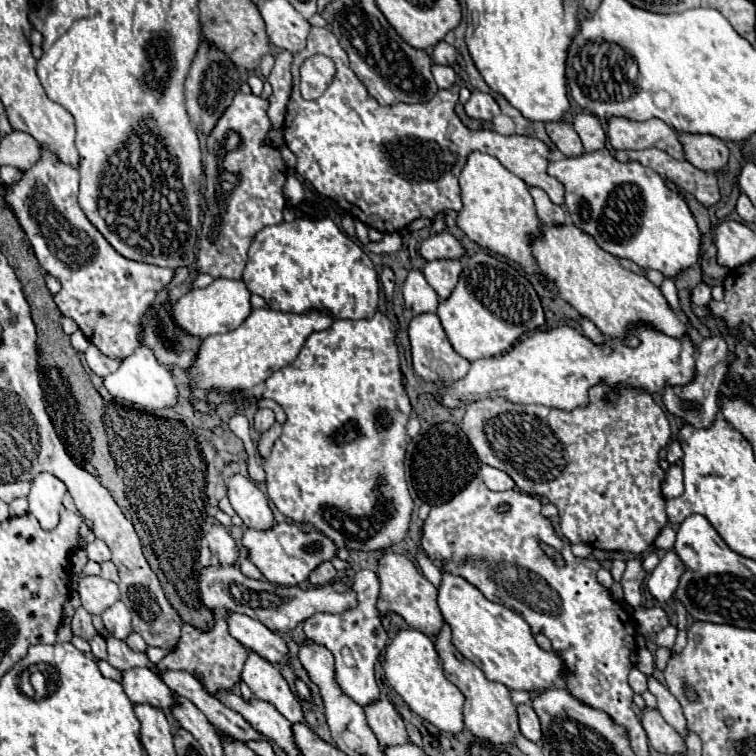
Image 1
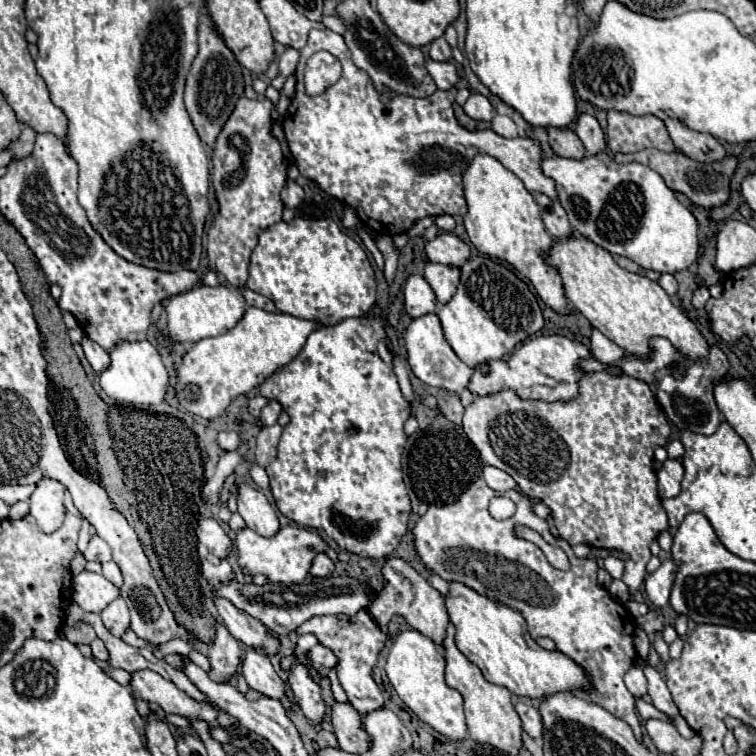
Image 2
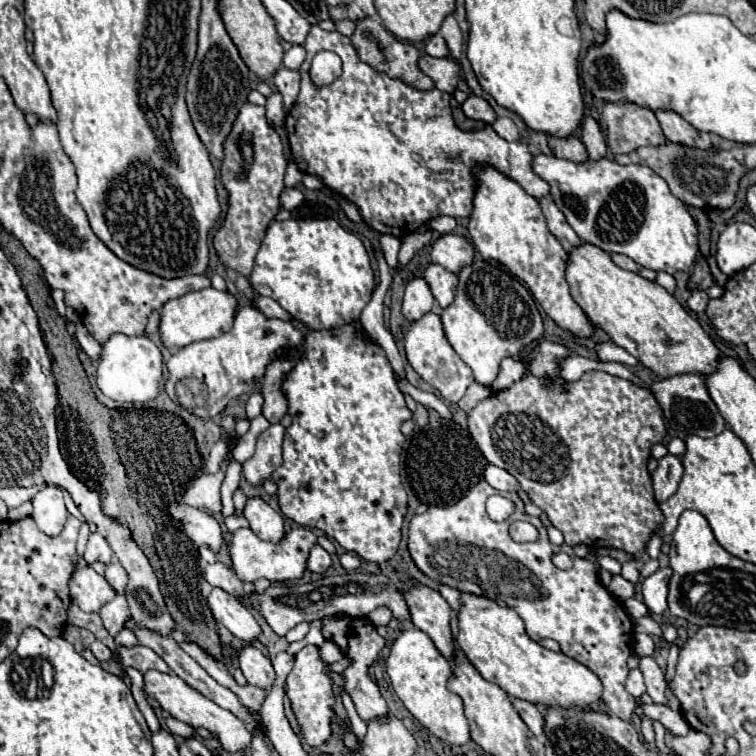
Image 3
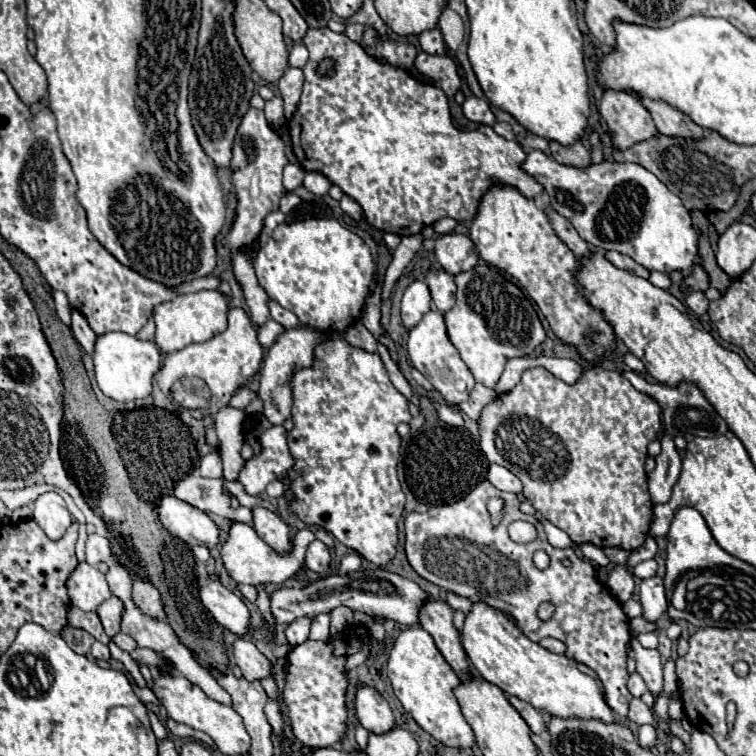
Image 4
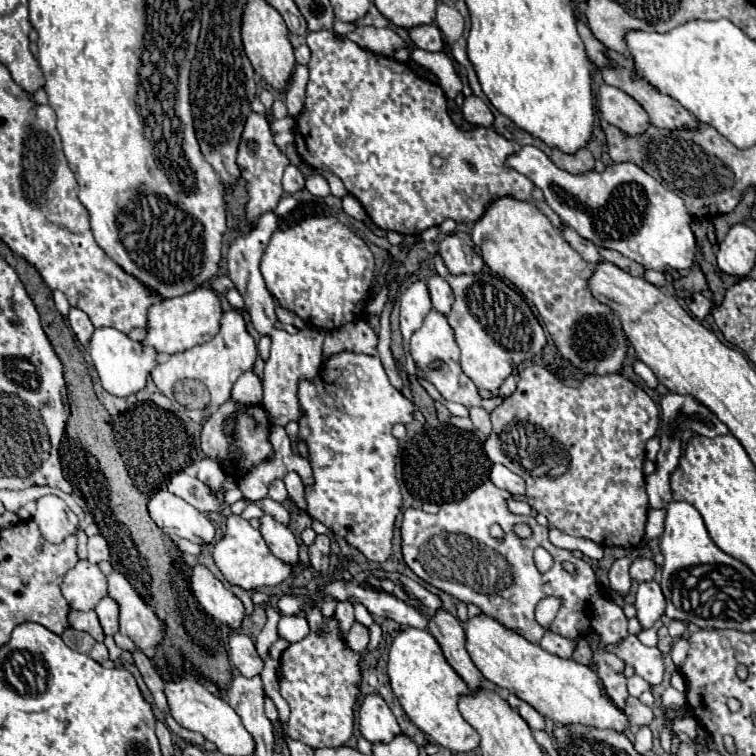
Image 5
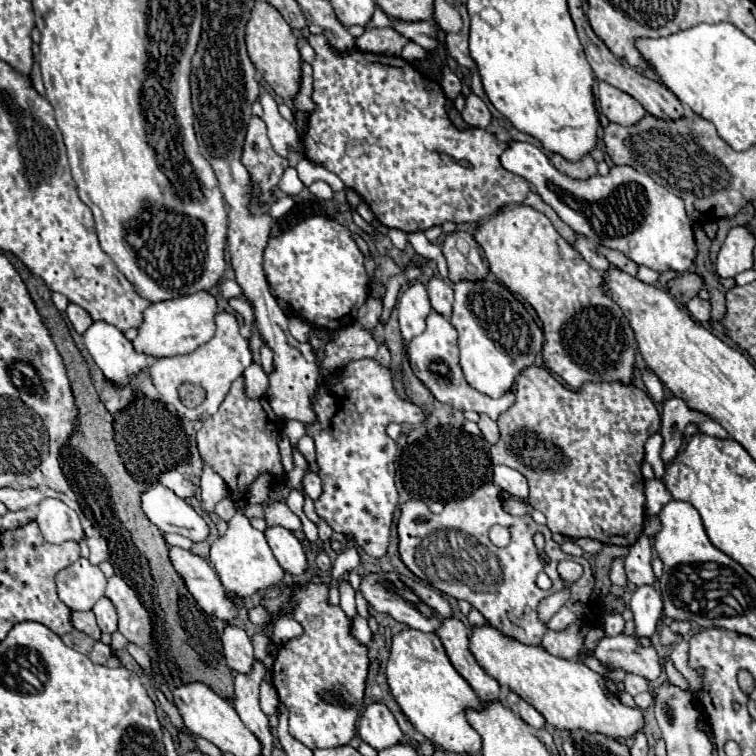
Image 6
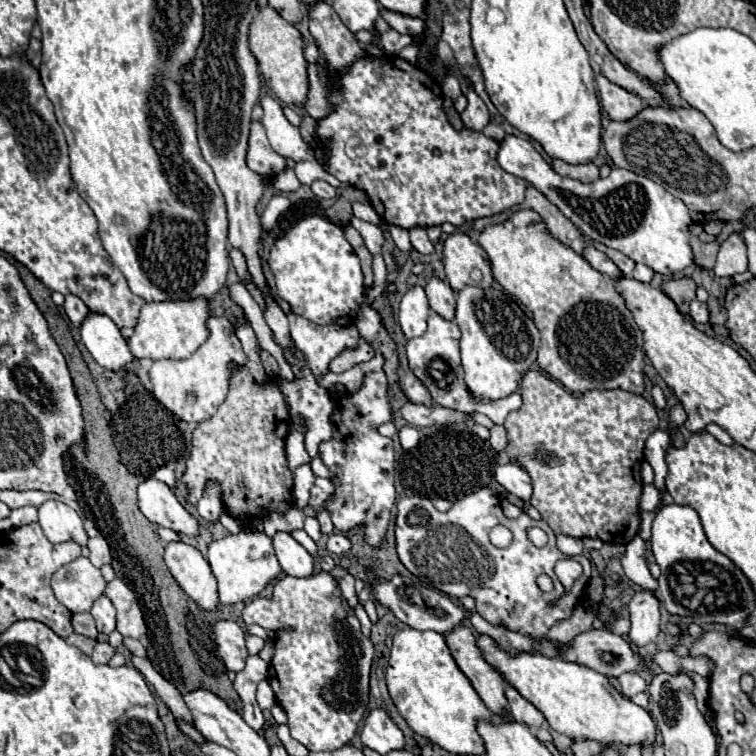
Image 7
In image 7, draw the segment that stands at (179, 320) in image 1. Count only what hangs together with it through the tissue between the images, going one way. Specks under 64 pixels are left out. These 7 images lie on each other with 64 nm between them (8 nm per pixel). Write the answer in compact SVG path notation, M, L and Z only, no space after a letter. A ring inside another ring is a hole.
M180 300L180 302L156 302L144 304L138 316L138 324L134 326L134 334L128 340L130 352L136 358L150 360L184 360L190 358L196 348L208 338L206 320L210 318L208 300Z

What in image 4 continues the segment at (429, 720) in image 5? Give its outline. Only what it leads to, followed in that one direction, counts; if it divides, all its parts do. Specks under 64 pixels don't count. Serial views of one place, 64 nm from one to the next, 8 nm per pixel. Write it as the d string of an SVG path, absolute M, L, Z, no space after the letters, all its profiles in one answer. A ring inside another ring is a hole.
M406 628L396 638L388 658L388 678L392 682L396 698L402 702L404 710L416 720L422 730L452 748L472 748L476 744L474 732L464 720L458 700L454 696L454 688L460 684L460 678L448 666L448 662L436 648L432 636L424 628Z

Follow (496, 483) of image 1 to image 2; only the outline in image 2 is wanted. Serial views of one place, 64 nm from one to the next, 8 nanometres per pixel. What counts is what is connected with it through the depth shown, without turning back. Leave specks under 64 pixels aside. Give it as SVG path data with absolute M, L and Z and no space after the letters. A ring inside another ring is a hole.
M484 466L484 480L486 480L486 484L492 488L492 490L498 490L498 492L506 492L506 490L510 490L510 488L516 488L518 484L516 484L516 480L510 476L510 474L506 474L504 470L500 470L500 468L494 468L494 466Z

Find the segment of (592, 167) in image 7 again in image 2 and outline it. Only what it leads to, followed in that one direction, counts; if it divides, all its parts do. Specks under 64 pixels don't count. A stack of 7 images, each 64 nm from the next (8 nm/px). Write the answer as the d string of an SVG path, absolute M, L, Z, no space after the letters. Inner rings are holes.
M548 128L548 142L554 154L562 158L572 158L572 160L582 160L586 156L586 148L576 136L574 130L558 130L558 128Z

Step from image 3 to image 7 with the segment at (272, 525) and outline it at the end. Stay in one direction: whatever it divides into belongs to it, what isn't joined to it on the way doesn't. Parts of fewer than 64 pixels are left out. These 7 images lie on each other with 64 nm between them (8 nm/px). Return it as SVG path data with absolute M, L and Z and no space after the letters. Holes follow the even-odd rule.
M278 532L272 538L272 544L274 544L276 556L280 560L280 566L282 566L282 570L288 576L294 576L294 578L308 578L308 576L312 576L312 572L314 572L314 558L290 534Z

